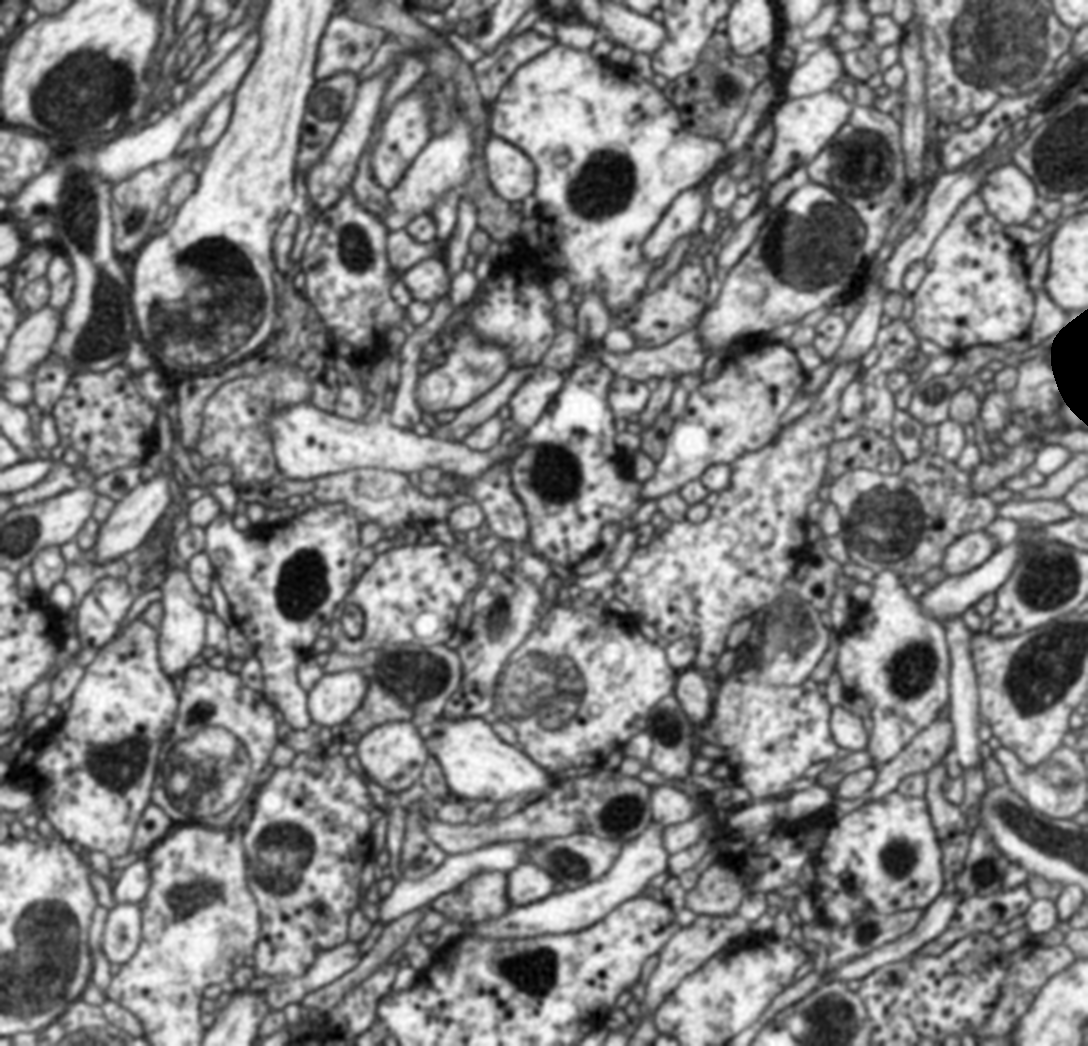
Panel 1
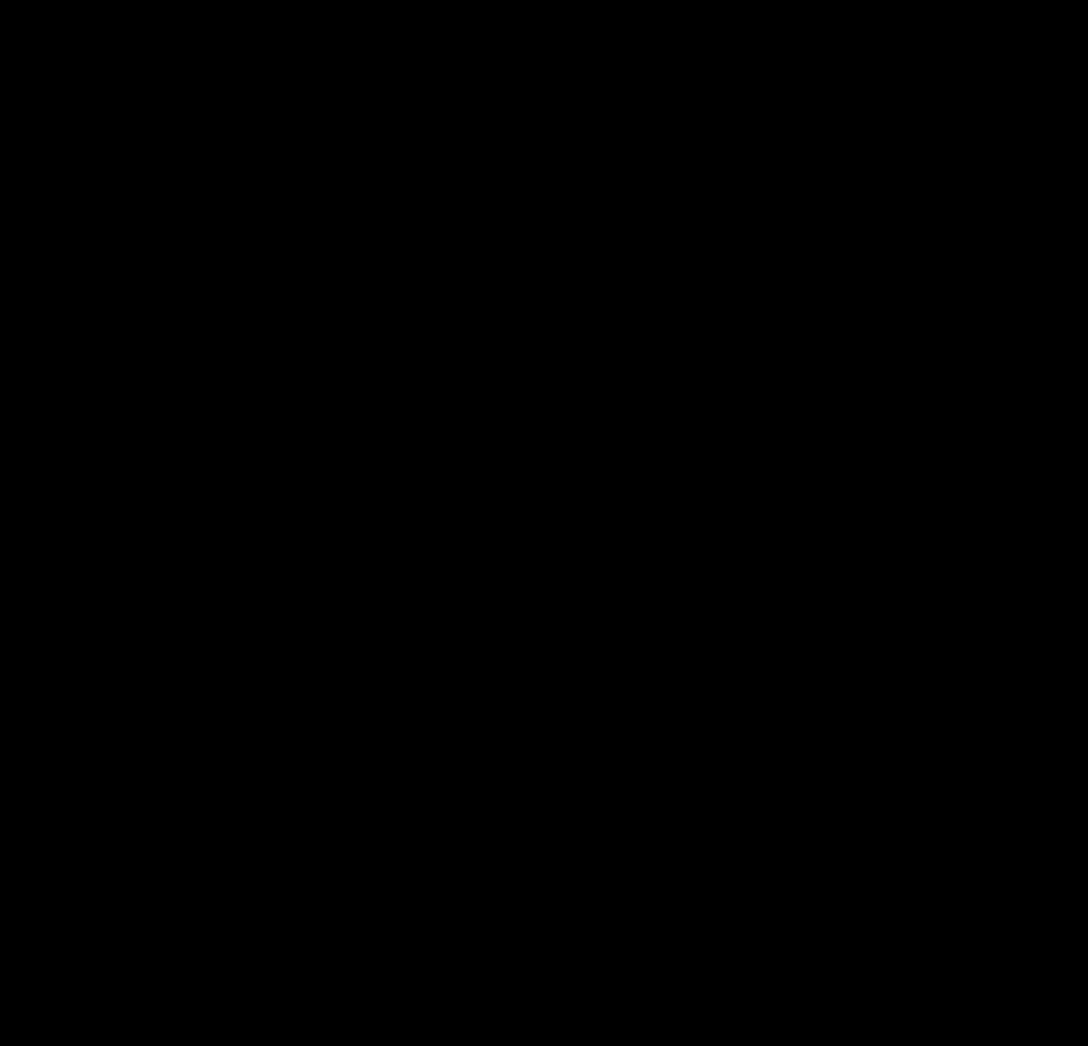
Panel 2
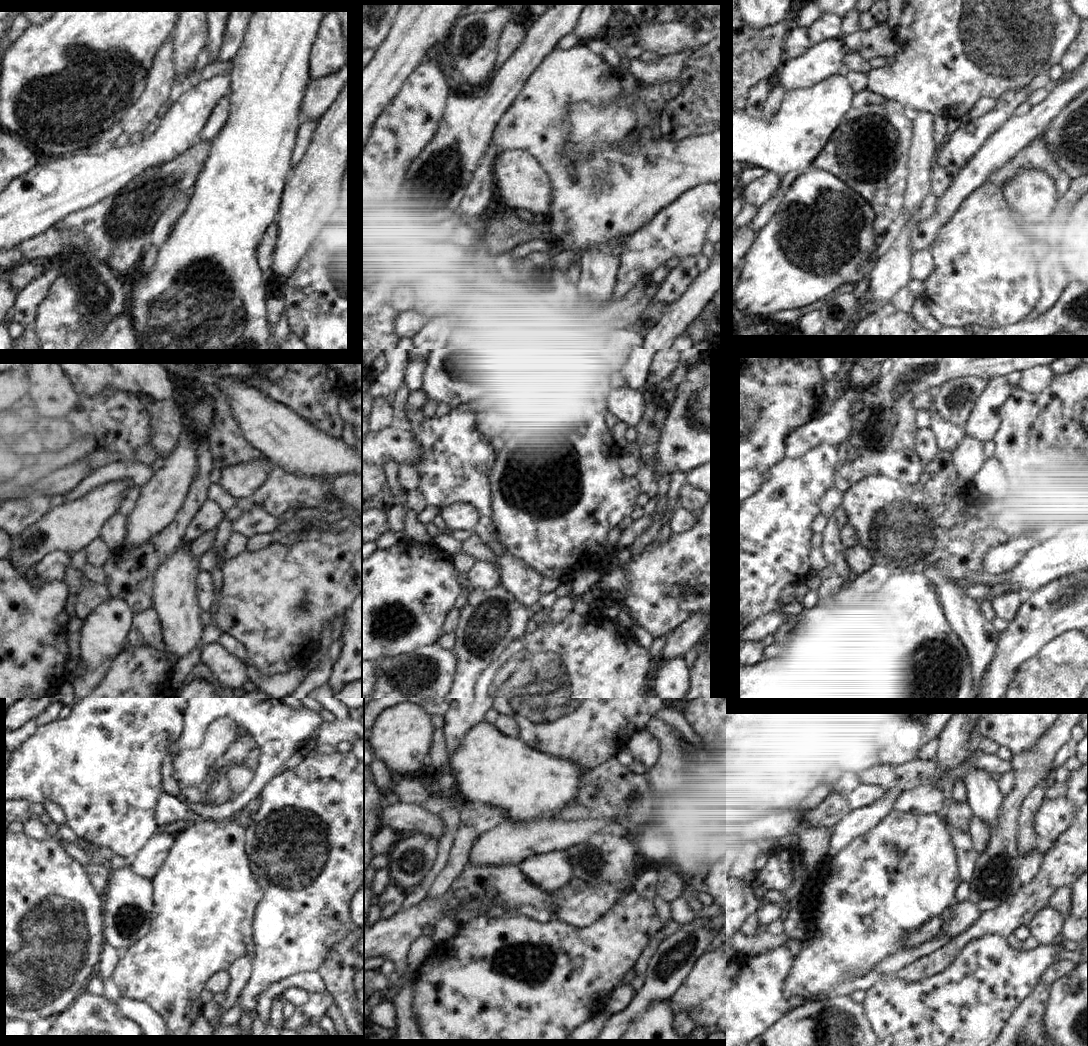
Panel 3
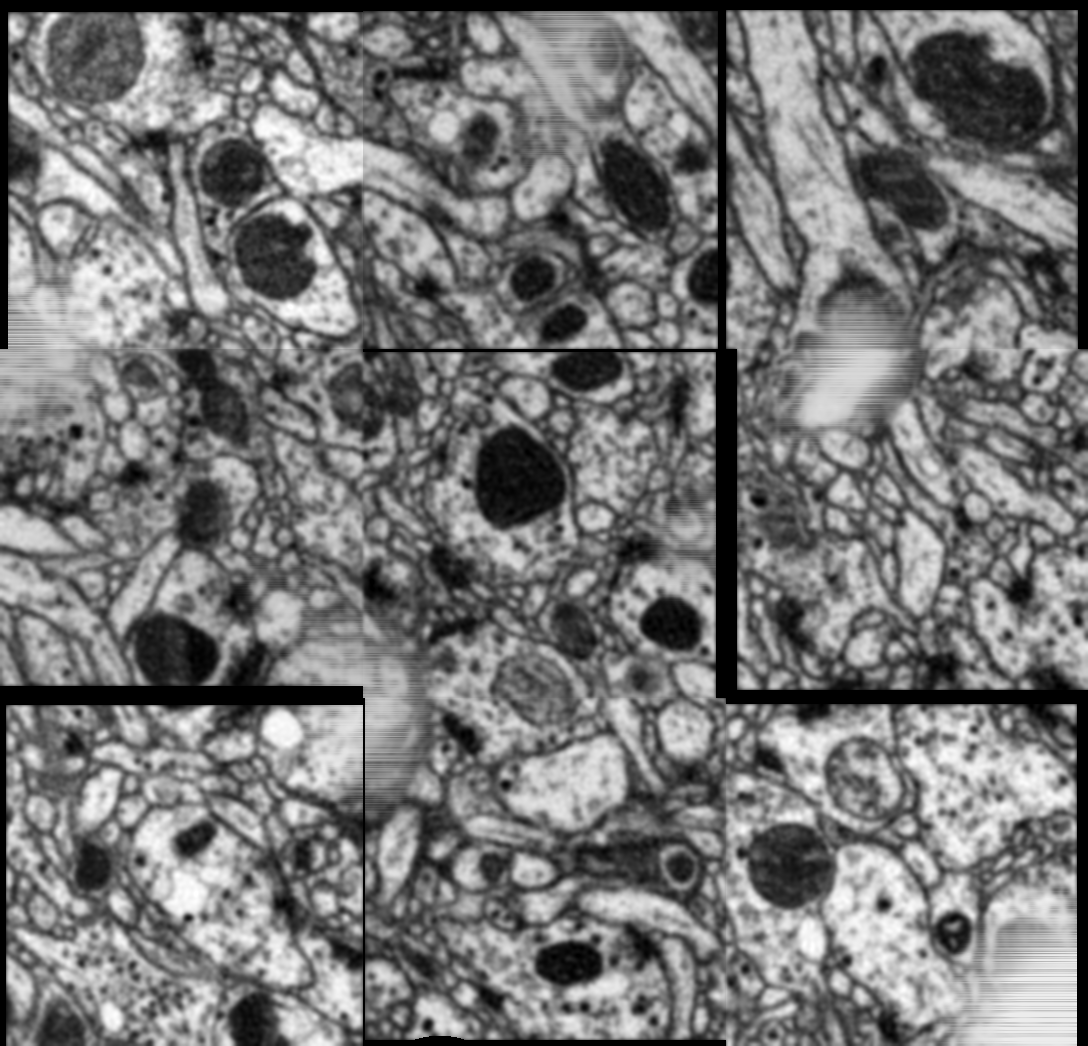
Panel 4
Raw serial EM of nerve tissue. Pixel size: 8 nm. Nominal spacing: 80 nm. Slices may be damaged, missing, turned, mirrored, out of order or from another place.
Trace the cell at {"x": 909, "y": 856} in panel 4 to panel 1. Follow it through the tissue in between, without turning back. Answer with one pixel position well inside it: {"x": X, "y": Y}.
{"x": 135, "y": 884}

